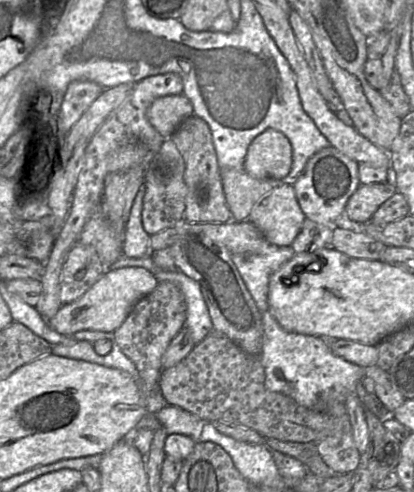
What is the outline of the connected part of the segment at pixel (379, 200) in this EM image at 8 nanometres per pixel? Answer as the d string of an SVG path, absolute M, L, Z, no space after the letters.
M393 183L360 184L348 199L344 214L354 223L367 223L378 208L397 192Z

